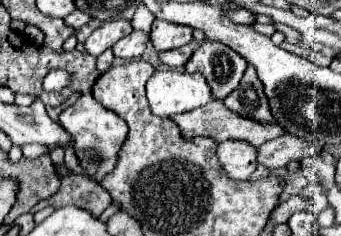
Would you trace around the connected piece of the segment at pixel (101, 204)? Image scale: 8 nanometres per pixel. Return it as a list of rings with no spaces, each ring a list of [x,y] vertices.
[[[66,165],[64,167],[56,167],[56,173],[60,177],[60,189],[56,195],[52,195],[46,201],[40,201],[32,213],[52,205],[54,209],[66,207],[66,205],[76,205],[86,209],[88,213],[92,213],[94,217],[100,217],[100,213],[110,205],[110,195],[108,191],[104,191],[96,181],[92,181],[86,175],[80,173],[72,173]]]

